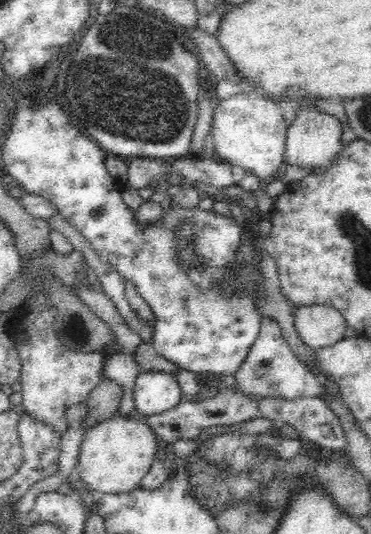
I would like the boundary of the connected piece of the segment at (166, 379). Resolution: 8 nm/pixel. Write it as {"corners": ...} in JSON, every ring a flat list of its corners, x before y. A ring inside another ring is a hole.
{"corners":[[141,372,133,385,134,416,156,415,181,402,181,389,176,378,168,372]]}

